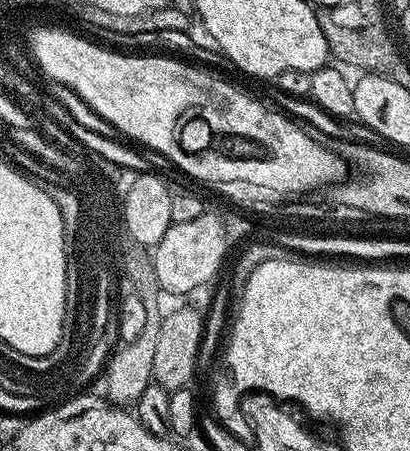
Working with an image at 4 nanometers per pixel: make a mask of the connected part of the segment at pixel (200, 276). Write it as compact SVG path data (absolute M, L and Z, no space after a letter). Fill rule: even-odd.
M206 210L194 216L176 219L165 230L165 238L154 245L153 257L157 282L164 293L186 297L197 286L216 279L219 267L227 256L227 232L223 224Z

